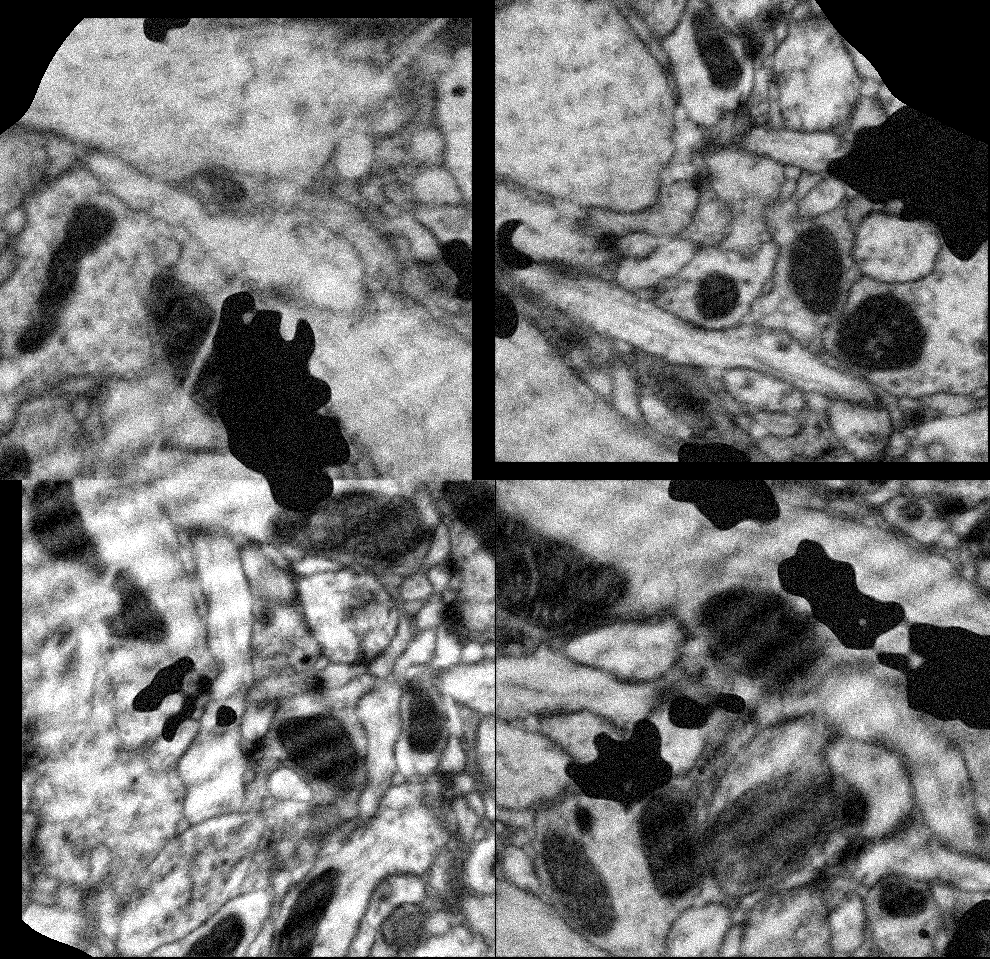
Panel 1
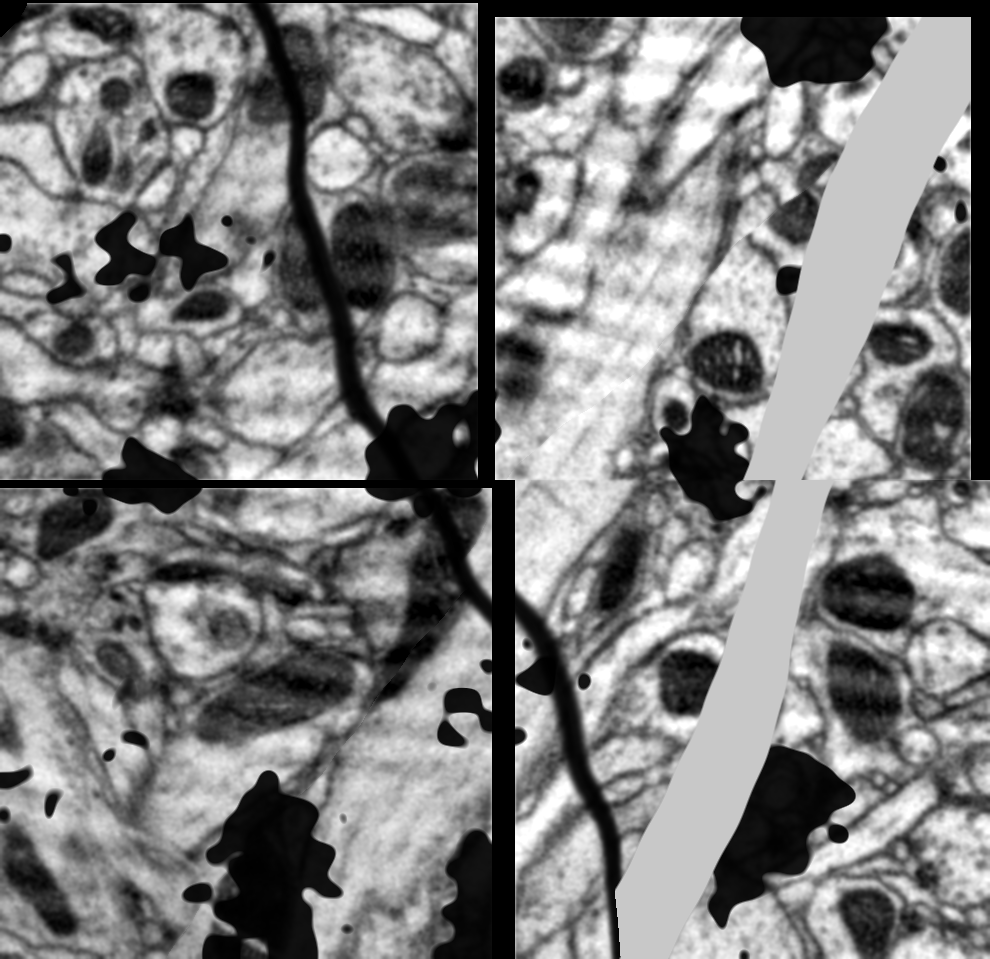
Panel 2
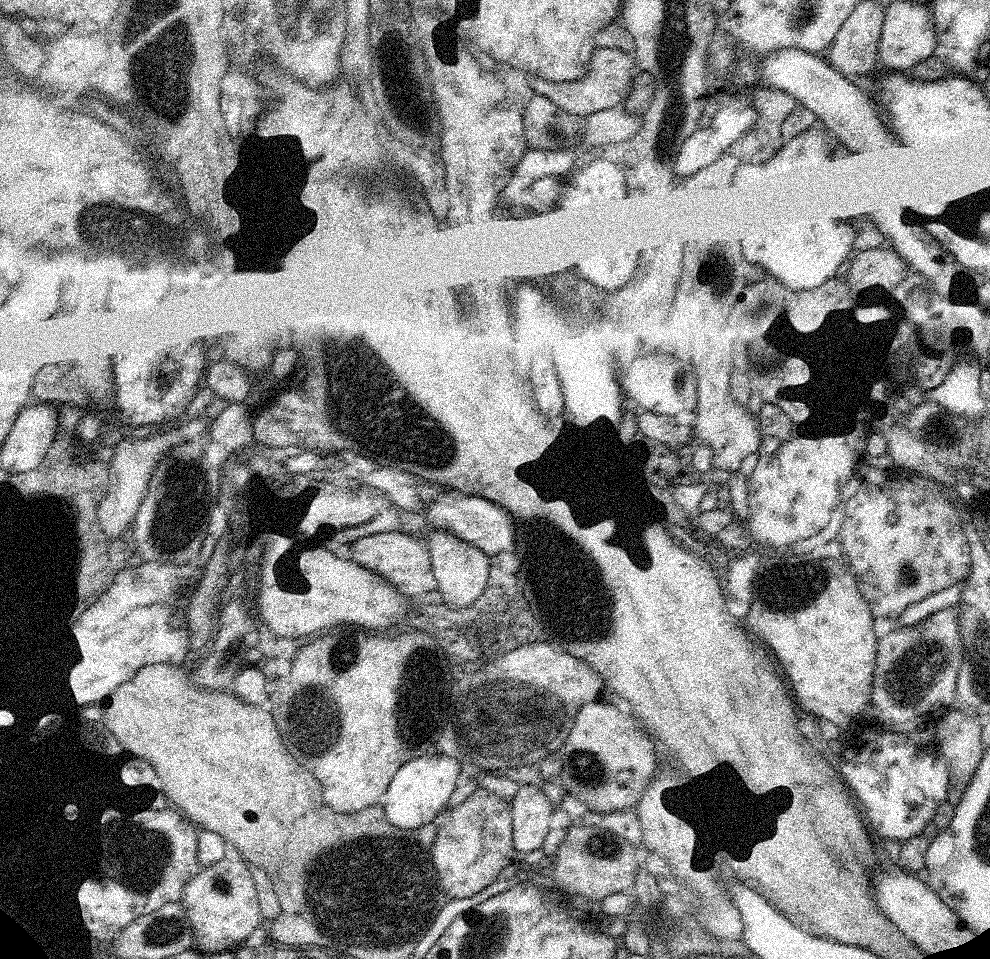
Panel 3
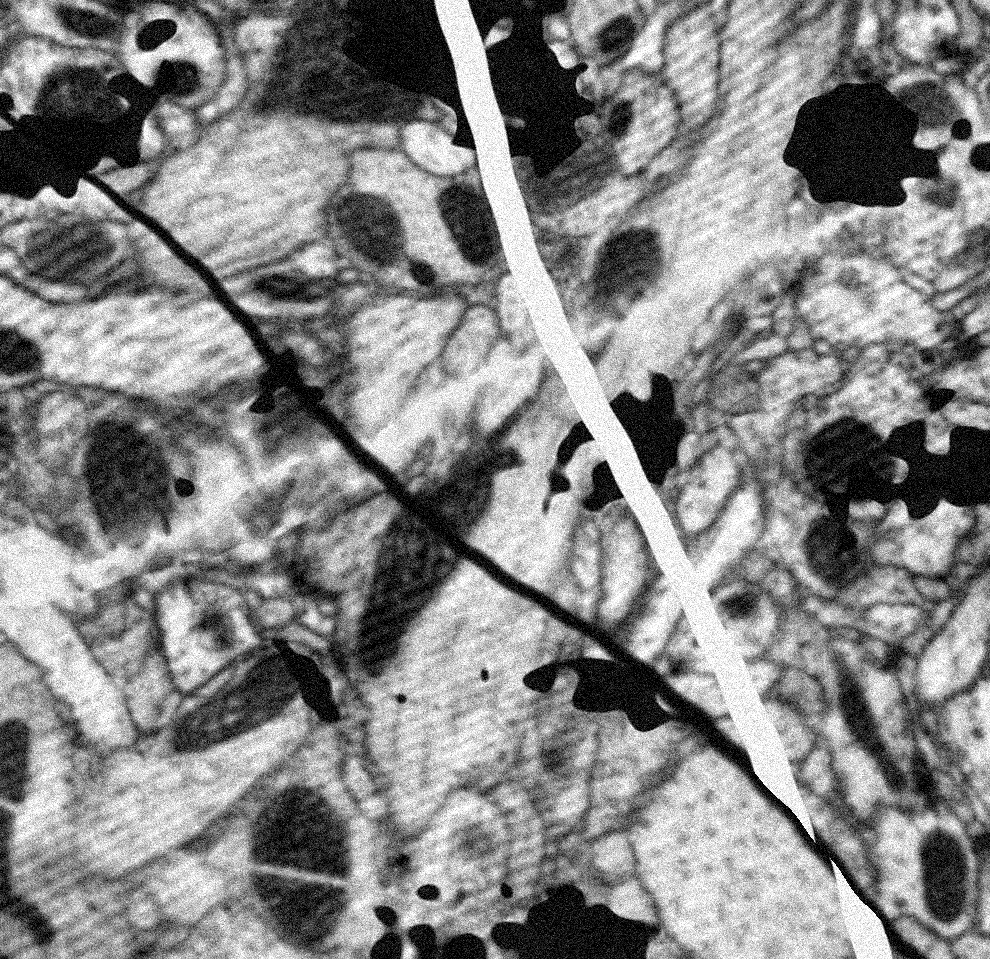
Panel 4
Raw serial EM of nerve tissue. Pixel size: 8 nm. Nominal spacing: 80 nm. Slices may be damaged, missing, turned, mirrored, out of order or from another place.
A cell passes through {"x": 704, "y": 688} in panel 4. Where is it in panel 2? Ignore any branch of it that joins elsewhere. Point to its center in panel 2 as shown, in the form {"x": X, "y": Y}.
{"x": 612, "y": 755}

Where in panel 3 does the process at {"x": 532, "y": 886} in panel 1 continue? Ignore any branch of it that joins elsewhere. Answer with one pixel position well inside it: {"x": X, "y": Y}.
{"x": 250, "y": 684}

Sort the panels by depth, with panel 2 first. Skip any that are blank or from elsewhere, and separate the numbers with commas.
2, 1, 4, 3

